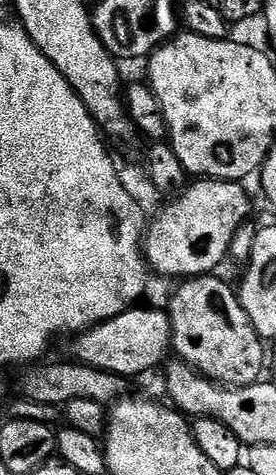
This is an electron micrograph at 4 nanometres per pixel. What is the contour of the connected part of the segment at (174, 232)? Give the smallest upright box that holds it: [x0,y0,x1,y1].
[143,178,251,277]

